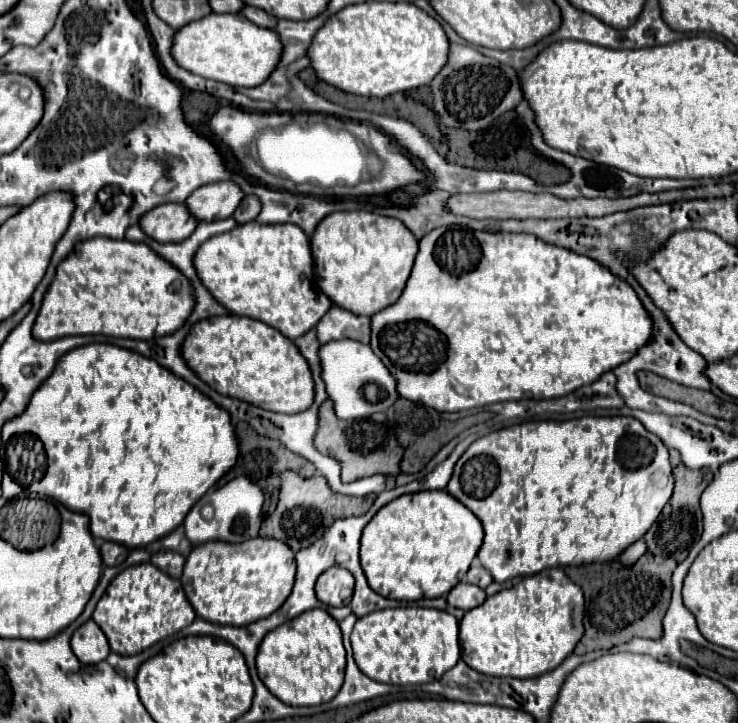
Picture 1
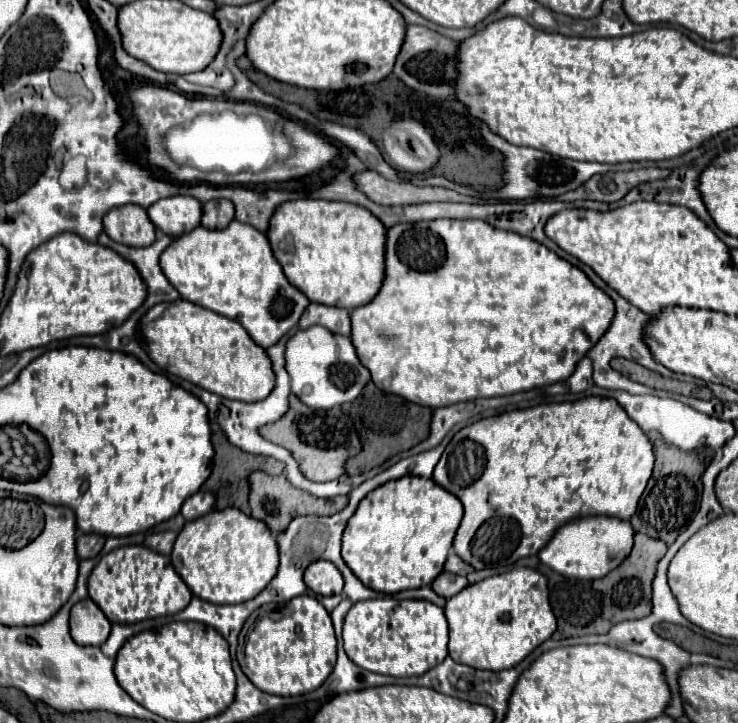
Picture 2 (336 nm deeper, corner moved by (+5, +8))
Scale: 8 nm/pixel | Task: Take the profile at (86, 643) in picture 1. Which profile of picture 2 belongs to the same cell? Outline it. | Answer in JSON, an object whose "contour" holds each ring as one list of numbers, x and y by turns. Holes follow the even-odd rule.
{"contour":[[83,599,71,609,71,637,75,643,103,645,109,637,109,631,111,623,91,599]]}

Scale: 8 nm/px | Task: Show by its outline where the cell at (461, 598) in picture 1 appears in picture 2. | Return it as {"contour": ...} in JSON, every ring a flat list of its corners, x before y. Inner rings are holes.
{"contour":[[443,571,435,581,433,581,433,591,445,599,457,595,459,591,463,591,465,587,469,585,467,577,459,577,459,575,453,575,453,573,447,573]]}

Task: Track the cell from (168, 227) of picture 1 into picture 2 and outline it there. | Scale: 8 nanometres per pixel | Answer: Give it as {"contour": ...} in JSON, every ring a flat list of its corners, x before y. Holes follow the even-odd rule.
{"contour":[[123,205,111,209,105,219,105,233,117,241,131,247,147,247,155,241,157,227,151,223,147,209,141,205]]}

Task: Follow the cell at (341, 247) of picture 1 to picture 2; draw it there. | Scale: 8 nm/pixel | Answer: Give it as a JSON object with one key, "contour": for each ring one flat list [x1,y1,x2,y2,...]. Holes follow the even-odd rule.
{"contour":[[297,199,287,201,275,211,271,219,271,227,267,231,273,253,281,263,287,279,307,295,309,301,319,301,323,305,355,309,359,305,367,305,383,285,385,271,385,243,387,243,387,227,371,215,365,207,339,203,339,201,315,201,315,199]]}

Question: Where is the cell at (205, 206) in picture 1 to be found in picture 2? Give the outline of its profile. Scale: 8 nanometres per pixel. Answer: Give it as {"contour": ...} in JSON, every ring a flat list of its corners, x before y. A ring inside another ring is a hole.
{"contour":[[175,195,175,197,159,199,147,209,147,213,157,229,161,229,171,237,177,237,201,225,203,205,195,197]]}

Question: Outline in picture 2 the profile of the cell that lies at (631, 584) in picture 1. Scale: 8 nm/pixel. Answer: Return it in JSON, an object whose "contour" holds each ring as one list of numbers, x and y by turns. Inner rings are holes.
{"contour":[[637,533,631,555,615,571,611,571,611,575,605,575,603,579,595,579,591,583,587,581,583,585,577,583,577,579,567,579,545,565,539,565,539,571,549,579,549,591,551,591,549,601,559,625,555,637,563,639,563,637,581,637,581,635,601,635,607,633,613,623,649,615,651,583,657,571,657,563,665,553,667,553,667,545,663,541],[605,617,609,623,605,623]]}

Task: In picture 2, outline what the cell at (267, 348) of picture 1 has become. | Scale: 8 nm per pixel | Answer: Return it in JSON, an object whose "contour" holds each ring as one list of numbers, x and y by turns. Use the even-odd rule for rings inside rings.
{"contour":[[177,299,151,307,141,319,139,333,143,349,161,369,225,399,255,403,263,401,275,387,267,351,249,339,243,325,191,301]]}

